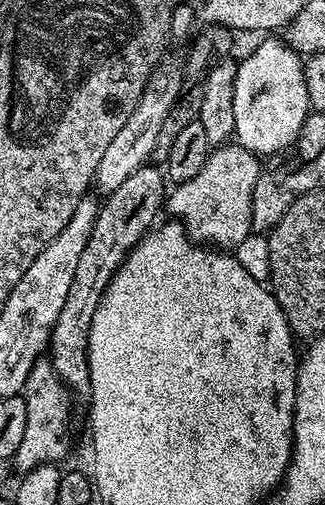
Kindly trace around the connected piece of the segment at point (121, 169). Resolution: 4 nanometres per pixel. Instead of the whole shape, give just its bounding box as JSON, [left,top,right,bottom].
[93,59,184,195]

